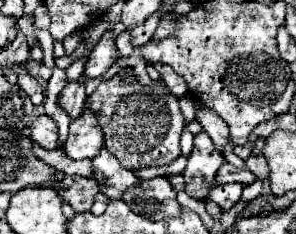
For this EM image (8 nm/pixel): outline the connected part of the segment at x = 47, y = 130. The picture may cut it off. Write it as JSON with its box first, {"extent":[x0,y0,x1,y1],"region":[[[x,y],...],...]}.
{"extent":[32,115,58,149],"region":[[[48,115],[36,117],[32,123],[32,139],[44,149],[56,149],[56,145],[58,145],[56,121]]]}

